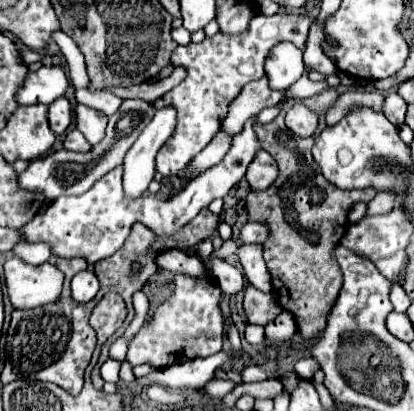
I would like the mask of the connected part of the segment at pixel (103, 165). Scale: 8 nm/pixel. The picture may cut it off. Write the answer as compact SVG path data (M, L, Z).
M143 99L123 101L121 107L117 109L117 113L113 113L109 117L107 135L99 145L95 145L89 153L75 153L75 151L61 149L61 151L49 153L47 157L39 157L39 159L31 161L29 167L23 173L19 173L19 179L17 179L19 187L27 189L27 191L41 193L47 203L55 201L61 195L81 195L81 193L85 193L105 173L109 173L111 169L121 165L127 149L133 145L133 141L145 129L145 125L153 119L153 113L155 113L153 107Z

